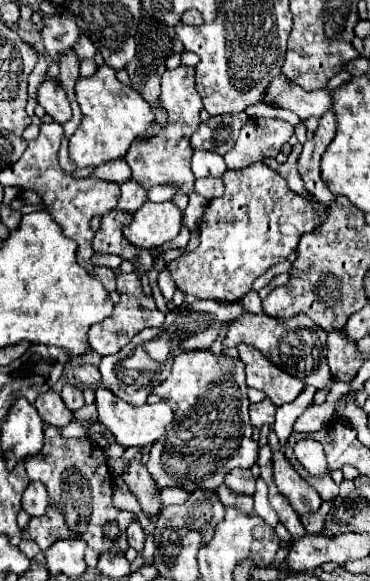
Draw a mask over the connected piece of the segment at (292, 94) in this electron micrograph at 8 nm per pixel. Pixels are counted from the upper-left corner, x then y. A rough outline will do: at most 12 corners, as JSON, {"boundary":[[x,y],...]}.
{"boundary":[[285,75],[269,85],[277,99],[301,119],[321,117],[333,105],[331,89],[307,93],[289,87]]}

